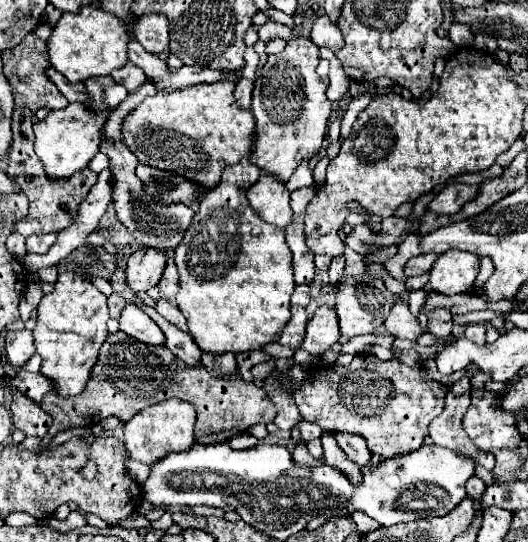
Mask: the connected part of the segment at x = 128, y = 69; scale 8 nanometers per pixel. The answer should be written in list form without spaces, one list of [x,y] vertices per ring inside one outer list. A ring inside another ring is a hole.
[[[127,62],[123,68],[113,70],[111,76],[117,80],[117,84],[123,84],[129,92],[133,92],[139,84],[143,84],[147,80],[145,72],[141,72],[141,68],[137,68],[133,62]]]

